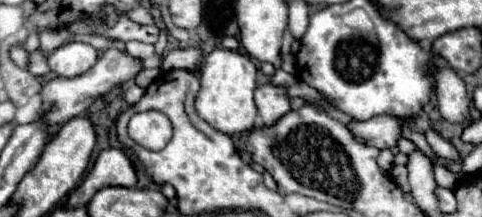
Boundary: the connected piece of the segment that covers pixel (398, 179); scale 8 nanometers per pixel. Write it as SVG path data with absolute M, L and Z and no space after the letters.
M395 165L393 171L391 171L391 177L393 177L393 181L401 187L401 191L405 191L405 193L411 192L408 182L408 171L405 165Z

